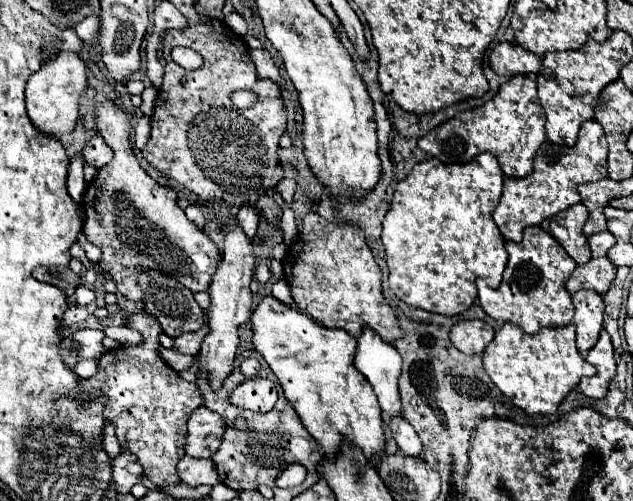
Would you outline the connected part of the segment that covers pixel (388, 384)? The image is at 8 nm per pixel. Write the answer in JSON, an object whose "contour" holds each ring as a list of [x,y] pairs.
{"contour":[[[367,325],[363,327],[363,333],[357,339],[355,365],[367,377],[367,381],[373,385],[373,391],[375,391],[375,395],[379,399],[379,405],[381,405],[381,417],[383,417],[383,421],[387,423],[389,417],[401,415],[401,401],[399,401],[399,389],[397,389],[397,379],[399,379],[399,373],[401,373],[401,355],[397,353],[397,349],[391,343],[387,343],[385,339],[381,339]]]}

